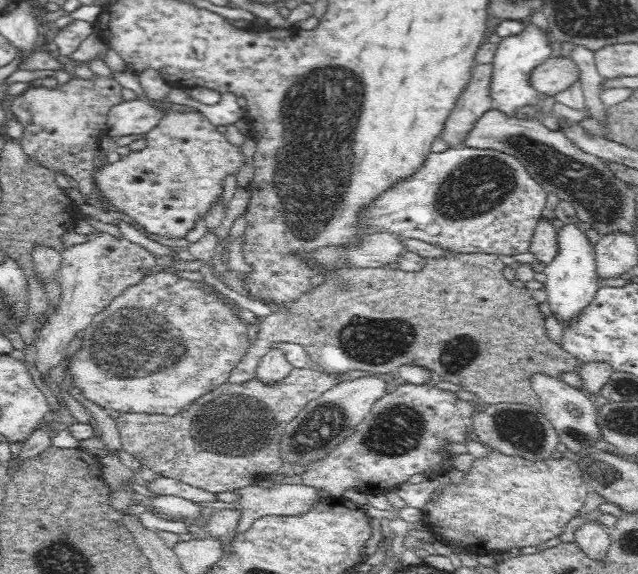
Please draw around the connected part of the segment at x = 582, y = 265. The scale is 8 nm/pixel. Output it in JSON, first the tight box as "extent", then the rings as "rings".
{"extent":[543,223,599,330],"rings":[[[570,223],[560,228],[558,235],[559,252],[543,270],[543,274],[545,274],[544,288],[551,316],[565,330],[591,304],[597,290],[599,290],[599,283],[596,275],[593,244],[589,242],[585,232],[579,231],[578,224]]]}

